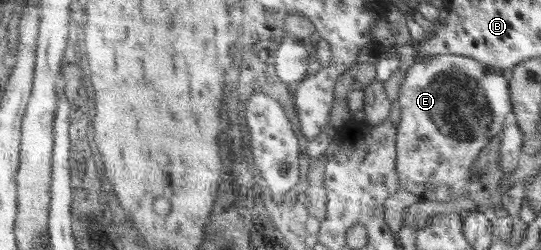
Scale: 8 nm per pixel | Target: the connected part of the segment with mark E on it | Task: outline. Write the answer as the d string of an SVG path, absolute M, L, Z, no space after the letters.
M463 55L421 56L407 70L398 92L401 119L396 125L396 173L400 186L422 199L447 202L468 188L468 175L479 152L503 131L503 120L512 111L508 74L493 71Z

